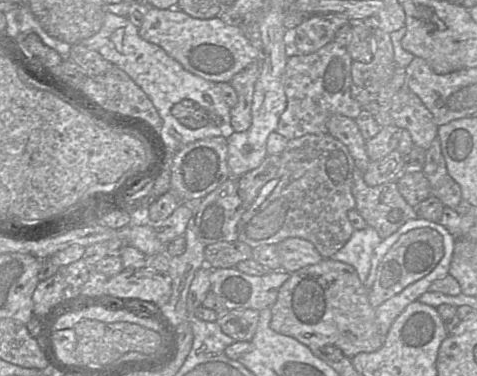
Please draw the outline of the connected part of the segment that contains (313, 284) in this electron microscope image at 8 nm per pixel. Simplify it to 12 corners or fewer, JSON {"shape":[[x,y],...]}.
{"shape":[[332,258],[291,273],[272,330],[351,359],[384,343],[369,289]]}

